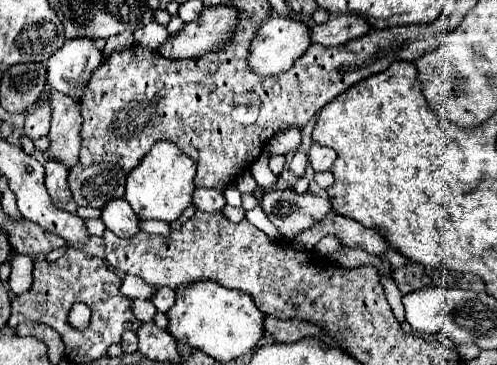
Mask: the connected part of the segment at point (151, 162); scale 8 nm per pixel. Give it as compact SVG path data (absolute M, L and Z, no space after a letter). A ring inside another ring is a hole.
M159 141L151 147L151 151L143 157L139 167L127 175L125 185L125 201L131 205L139 219L157 219L157 221L175 221L193 199L193 177L195 177L195 161L183 155L173 143Z

